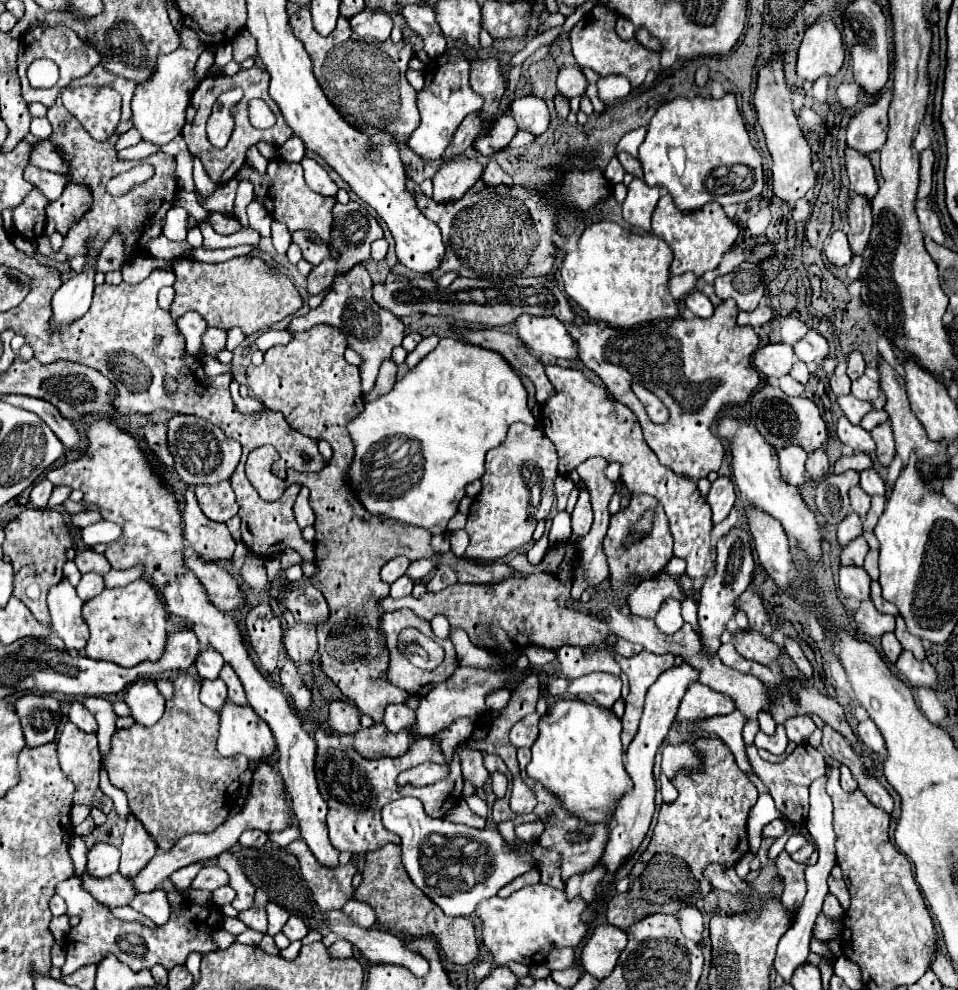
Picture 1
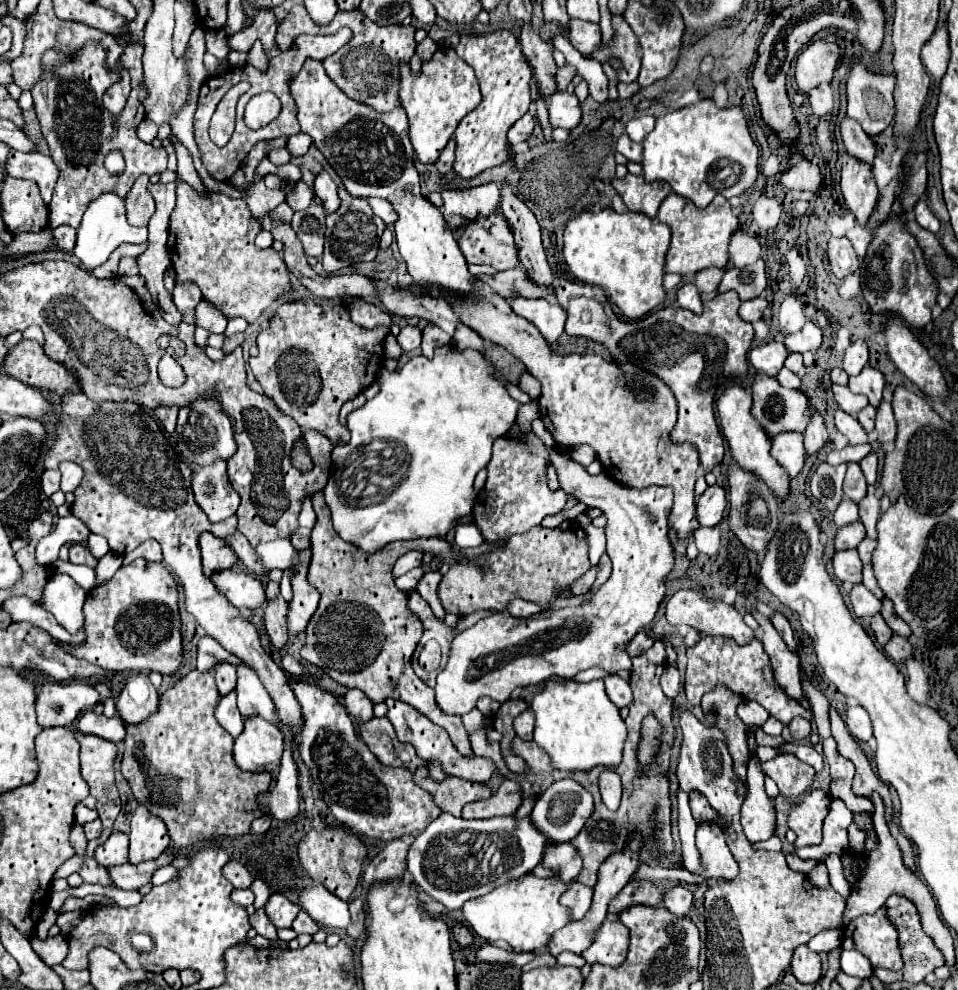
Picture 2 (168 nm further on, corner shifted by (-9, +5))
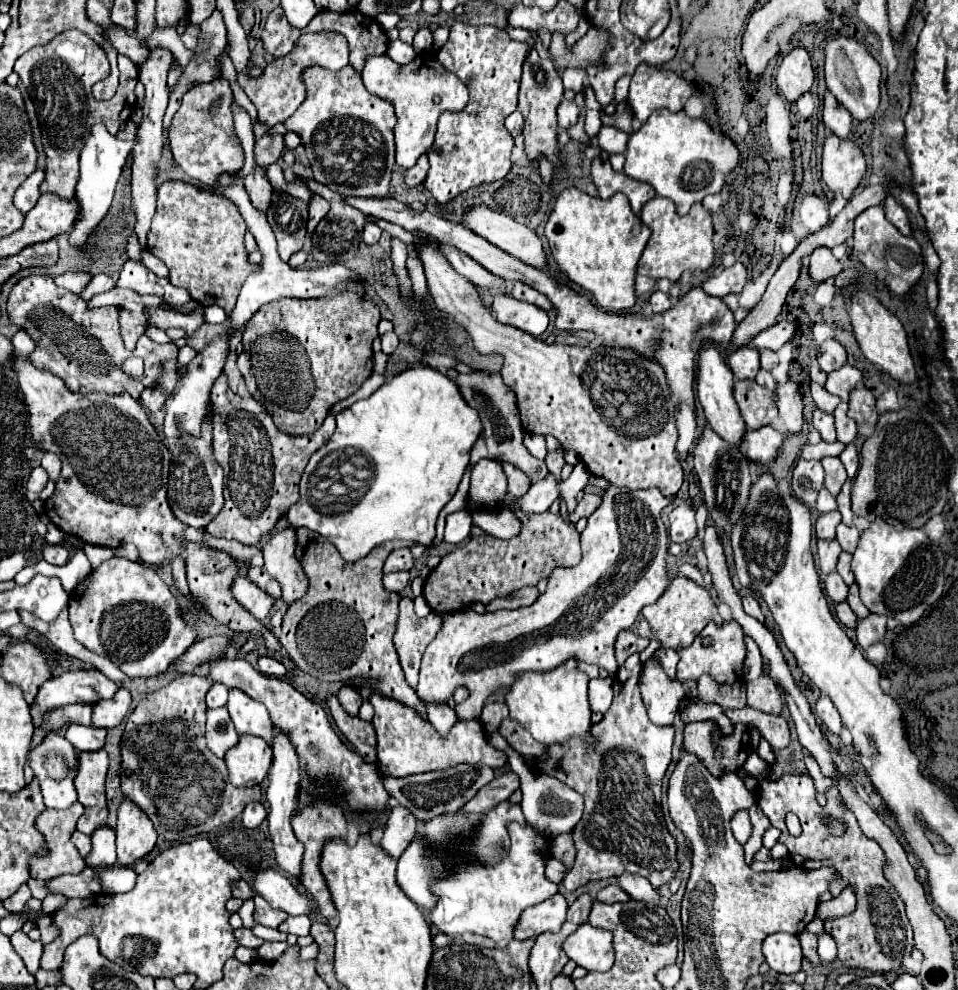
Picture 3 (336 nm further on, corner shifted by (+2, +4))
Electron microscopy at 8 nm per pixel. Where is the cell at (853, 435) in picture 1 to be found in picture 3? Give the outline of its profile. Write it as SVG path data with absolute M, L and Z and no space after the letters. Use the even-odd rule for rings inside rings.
M817 409L817 411L813 413L813 425L815 425L815 429L821 433L823 441L829 441L829 443L837 441L835 427L833 427L833 415L823 413L823 411L819 411L819 409Z

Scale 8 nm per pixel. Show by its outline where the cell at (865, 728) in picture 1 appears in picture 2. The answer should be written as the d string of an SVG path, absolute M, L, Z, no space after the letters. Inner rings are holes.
M856 704L856 706L848 706L844 722L846 722L848 732L850 732L856 740L866 742L866 740L872 738L872 730L870 730L872 724L868 722L868 714L864 714L864 708L862 708L862 706L858 706L858 704Z

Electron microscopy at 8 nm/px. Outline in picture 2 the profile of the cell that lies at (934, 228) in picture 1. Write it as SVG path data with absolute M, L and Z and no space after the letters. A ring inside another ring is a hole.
M918 200L916 206L914 206L914 212L916 212L916 222L924 228L924 230L930 230L930 232L938 232L940 230L940 222L938 218L932 214L932 210L928 208L926 200Z

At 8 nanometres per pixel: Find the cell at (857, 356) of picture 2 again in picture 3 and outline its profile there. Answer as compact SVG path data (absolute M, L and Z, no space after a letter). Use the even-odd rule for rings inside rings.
M829 339L817 347L817 361L825 373L831 373L847 363L847 349L839 341Z

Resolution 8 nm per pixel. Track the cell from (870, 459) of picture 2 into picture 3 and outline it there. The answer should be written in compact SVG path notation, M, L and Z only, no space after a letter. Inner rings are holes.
M851 443L851 445L847 445L839 459L843 461L843 465L845 465L845 469L847 469L849 479L855 479L855 475L857 475L857 467L859 467L859 453L857 453L855 445L853 445L853 443Z

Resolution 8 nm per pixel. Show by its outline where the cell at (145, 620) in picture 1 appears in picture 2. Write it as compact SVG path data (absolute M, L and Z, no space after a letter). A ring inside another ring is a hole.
M144 558L122 566L112 580L94 586L84 602L86 642L80 646L58 645L110 672L160 672L174 674L182 664L182 632L178 612L178 584L168 568Z

